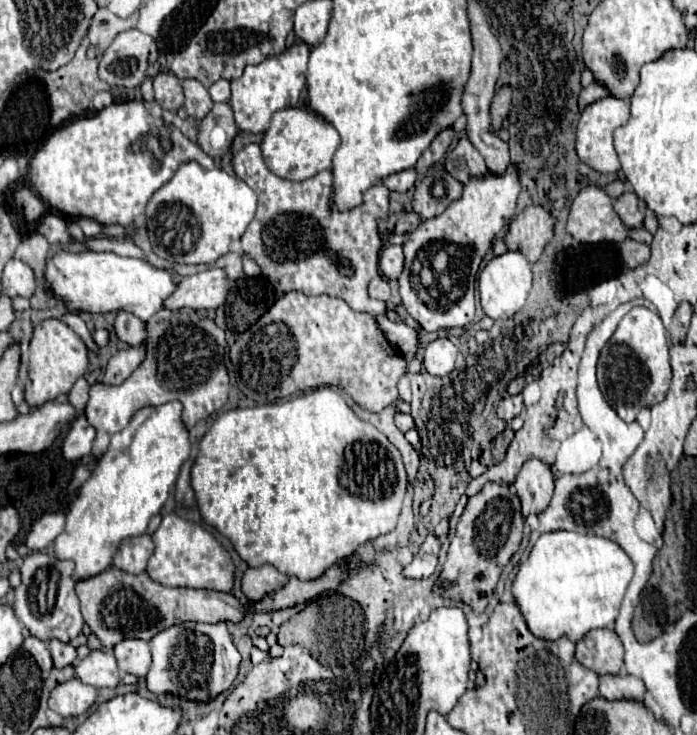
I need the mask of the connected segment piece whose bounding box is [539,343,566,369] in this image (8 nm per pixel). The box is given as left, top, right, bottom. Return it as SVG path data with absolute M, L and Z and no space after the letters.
M554 343L550 345L540 356L539 360L542 362L542 369L550 366L554 359L560 356L566 349L566 344L564 343Z

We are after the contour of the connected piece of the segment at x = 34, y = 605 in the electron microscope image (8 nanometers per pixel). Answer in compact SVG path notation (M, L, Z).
M30 553L24 557L24 563L20 567L22 583L16 587L16 599L14 599L14 611L18 613L18 619L30 629L30 633L42 641L60 639L68 643L74 639L84 625L80 603L74 593L74 563L72 561L60 561L54 555L48 553Z

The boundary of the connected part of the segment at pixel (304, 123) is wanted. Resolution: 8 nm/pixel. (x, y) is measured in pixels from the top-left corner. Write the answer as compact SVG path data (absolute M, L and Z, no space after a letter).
M308 105L280 109L272 115L270 129L264 133L262 153L268 169L290 181L304 181L324 169L332 167L332 157L340 145L340 135L332 123L314 113Z

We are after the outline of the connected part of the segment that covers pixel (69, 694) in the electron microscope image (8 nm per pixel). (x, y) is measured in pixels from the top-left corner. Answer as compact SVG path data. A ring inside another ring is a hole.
M70 679L56 685L50 691L48 707L62 717L82 715L92 707L92 703L96 701L96 695L98 691L92 685L84 685L78 679Z

